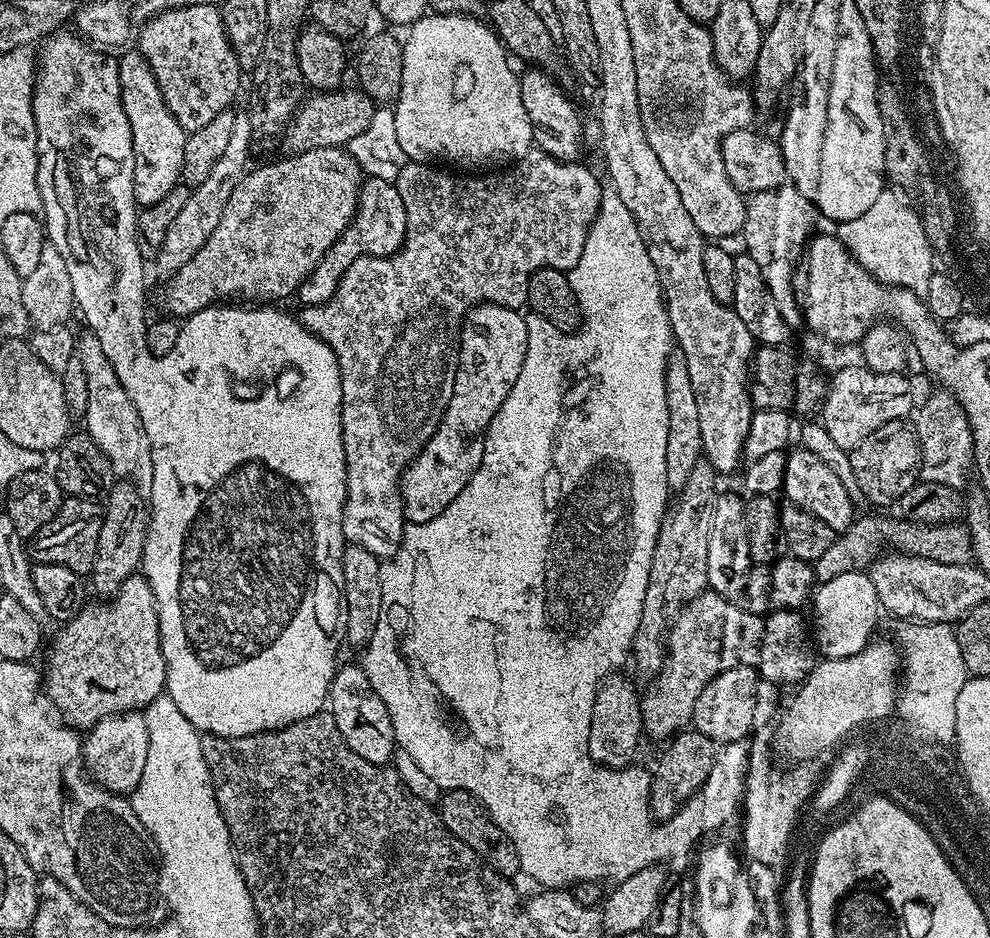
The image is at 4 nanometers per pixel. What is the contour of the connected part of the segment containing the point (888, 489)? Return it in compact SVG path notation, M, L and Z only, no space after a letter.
M904 420L886 422L886 426L878 426L874 434L862 438L862 442L857 448L851 449L850 466L854 466L854 478L858 478L860 496L868 499L872 504L892 504L895 505L918 483L920 475L920 443L916 437L916 429L911 423Z

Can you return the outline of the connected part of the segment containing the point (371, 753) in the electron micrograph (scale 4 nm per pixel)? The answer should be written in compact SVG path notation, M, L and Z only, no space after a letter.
M359 663L337 667L332 684L328 687L327 707L332 713L338 734L358 754L358 758L366 758L366 762L387 765L398 751L394 722L390 718L390 710L386 710L386 702L378 698L374 686L370 686L370 678L366 678L363 667Z

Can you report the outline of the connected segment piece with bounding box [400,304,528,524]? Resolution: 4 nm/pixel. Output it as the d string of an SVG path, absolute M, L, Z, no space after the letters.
M477 304L465 316L464 326L460 329L460 359L456 361L450 402L438 430L412 459L400 479L404 518L408 524L425 524L438 518L438 514L462 494L466 482L470 482L474 470L478 470L484 449L481 437L488 431L498 406L506 402L510 386L518 382L526 358L528 331L526 319L520 315L515 308Z

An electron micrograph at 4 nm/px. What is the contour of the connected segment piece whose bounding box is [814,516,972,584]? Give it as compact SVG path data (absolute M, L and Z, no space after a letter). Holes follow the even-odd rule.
M864 516L853 519L851 526L837 535L834 542L814 561L814 576L820 584L829 582L850 571L863 572L885 549L901 552L914 558L930 558L930 562L942 562L946 566L972 564L972 543L968 528L962 522L950 524L919 524L903 518L887 520L884 516ZM885 547L885 548L884 548Z

